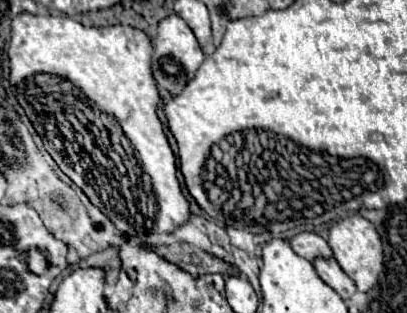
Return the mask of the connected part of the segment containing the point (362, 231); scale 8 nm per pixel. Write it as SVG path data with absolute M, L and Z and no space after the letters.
M353 214L335 222L329 230L327 242L335 254L335 260L339 262L343 272L357 284L359 292L367 292L377 284L377 278L383 270L383 244L375 226L367 218L363 218L361 214Z

